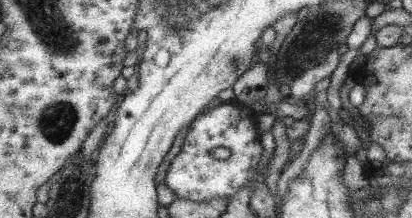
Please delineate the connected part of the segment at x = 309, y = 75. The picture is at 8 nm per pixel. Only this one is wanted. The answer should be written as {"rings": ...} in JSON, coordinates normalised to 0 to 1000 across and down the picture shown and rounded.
{"rings":[[[808,229],[791,261],[791,280],[772,303],[757,307],[733,330],[731,344],[714,358],[711,381],[697,417],[697,450],[704,459],[735,454],[748,427],[762,417],[769,376],[801,353],[818,312],[830,229]]]}

